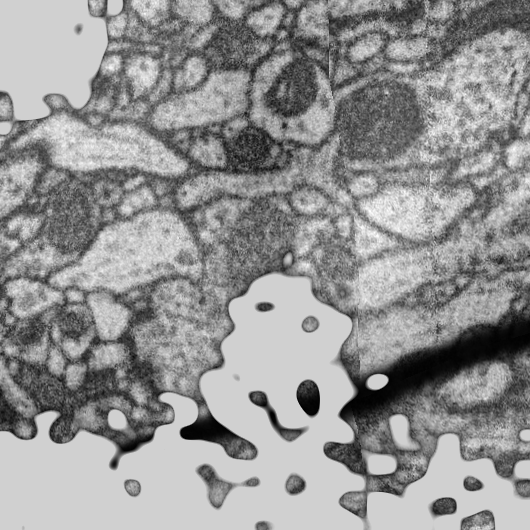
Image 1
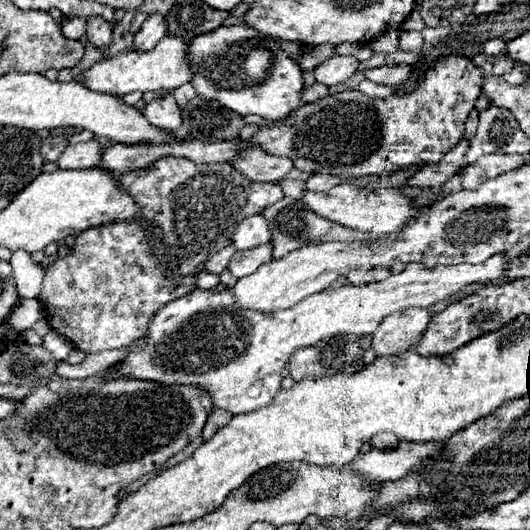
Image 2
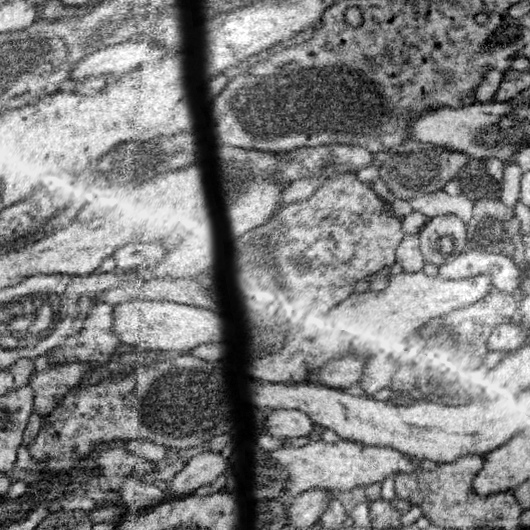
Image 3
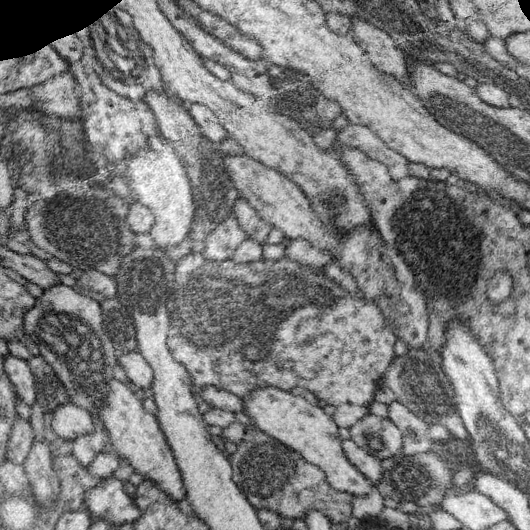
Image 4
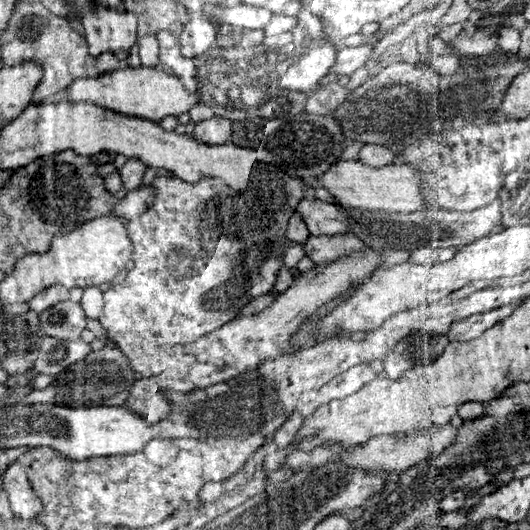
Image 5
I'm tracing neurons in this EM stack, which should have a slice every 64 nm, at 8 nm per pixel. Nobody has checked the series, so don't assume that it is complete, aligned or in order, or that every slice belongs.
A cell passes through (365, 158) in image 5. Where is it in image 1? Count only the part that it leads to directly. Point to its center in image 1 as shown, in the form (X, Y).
(365, 184)

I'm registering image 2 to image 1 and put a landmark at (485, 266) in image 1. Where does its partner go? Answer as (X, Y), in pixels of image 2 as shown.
(422, 258)

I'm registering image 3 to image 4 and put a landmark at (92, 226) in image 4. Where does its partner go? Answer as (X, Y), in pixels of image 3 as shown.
(192, 393)

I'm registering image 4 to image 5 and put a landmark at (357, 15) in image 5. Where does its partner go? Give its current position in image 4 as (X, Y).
(6, 287)

